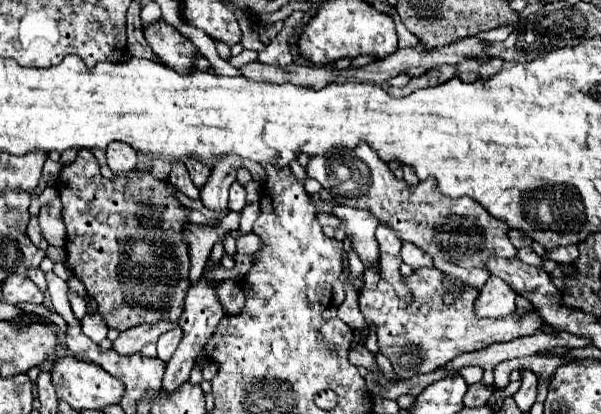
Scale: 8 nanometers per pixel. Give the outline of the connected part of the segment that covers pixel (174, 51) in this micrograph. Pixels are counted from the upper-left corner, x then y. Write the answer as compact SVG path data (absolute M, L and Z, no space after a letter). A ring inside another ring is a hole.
M160 20L160 22L144 28L144 38L148 40L154 54L162 60L162 64L166 64L182 74L196 72L196 56L200 52L174 26Z

